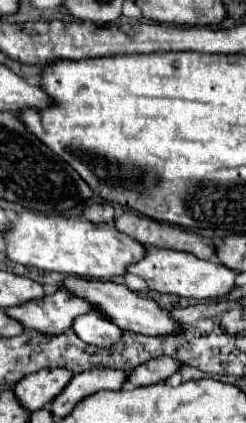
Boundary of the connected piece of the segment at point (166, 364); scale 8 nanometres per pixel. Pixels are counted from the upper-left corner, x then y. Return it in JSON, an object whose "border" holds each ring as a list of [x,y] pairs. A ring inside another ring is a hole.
{"border":[[[161,356],[157,360],[149,360],[149,362],[137,366],[133,372],[129,372],[127,382],[131,382],[133,386],[151,386],[157,382],[163,382],[177,370],[179,370],[179,362],[175,362],[169,356]]]}

